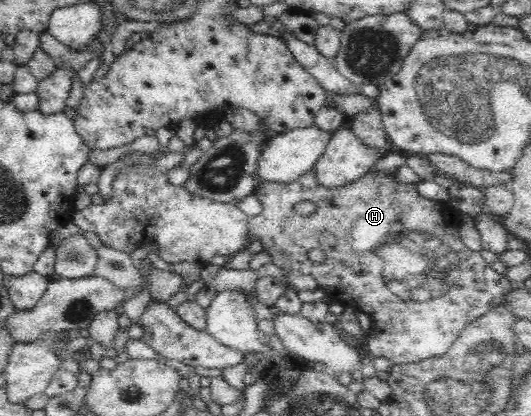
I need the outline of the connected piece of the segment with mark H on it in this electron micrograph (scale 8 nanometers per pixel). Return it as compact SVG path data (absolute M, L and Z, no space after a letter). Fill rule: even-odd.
M312 169L290 183L259 182L255 194L262 204L263 211L258 216L253 216L253 218L251 217L248 220L249 235L263 243L263 252L272 257L277 267L283 270L293 269L294 271L310 275L318 283L318 287L323 289L333 302L339 302L344 306L351 306L354 310L368 314L373 325L367 334L363 347L367 348L375 357L387 358L393 364L405 365L444 356L451 349L451 345L457 338L459 331L463 330L466 324L483 316L488 309L502 305L503 300L514 288L513 283L506 278L505 274L501 275L499 272L495 272L479 254L471 252L471 250L465 247L459 235L459 226L463 215L458 208L450 205L448 201L434 201L421 196L416 189L416 183L398 184L395 180L394 172L385 172L385 174L369 172L349 184L329 188L321 186L316 181L316 172ZM302 200L310 200L317 204L318 208L316 212L308 216L299 216L299 214L296 214L293 206ZM311 249L320 249L323 251L325 253L325 262L321 262L321 264L311 262L309 256L307 256Z

